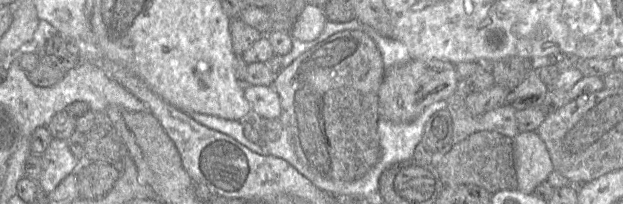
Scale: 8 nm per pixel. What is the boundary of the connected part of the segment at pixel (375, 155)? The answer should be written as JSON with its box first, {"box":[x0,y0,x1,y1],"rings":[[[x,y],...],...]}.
{"box":[273,30,384,182],"rings":[[[360,30],[333,34],[276,74],[273,88],[280,97],[281,105],[278,120],[298,158],[309,170],[329,180],[351,182],[364,177],[380,161],[383,153],[378,135],[378,91],[384,74],[384,63],[377,44]]]}

